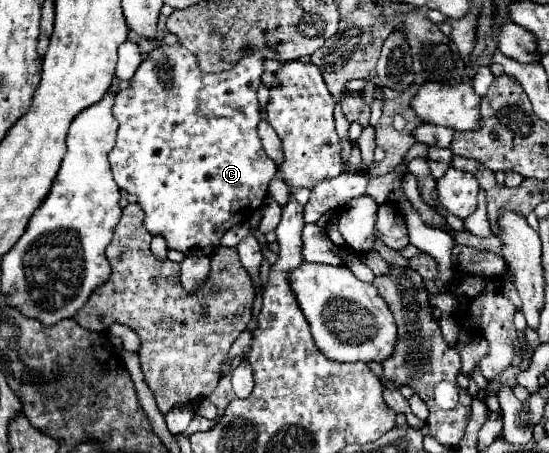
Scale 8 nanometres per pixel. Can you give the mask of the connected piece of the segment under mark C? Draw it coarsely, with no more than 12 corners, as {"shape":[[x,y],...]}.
{"shape":[[151,50],[115,98],[115,182],[211,256],[267,198],[261,52]]}

